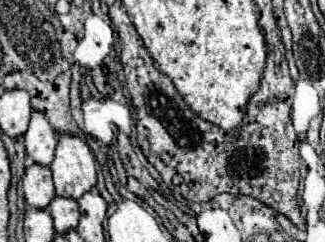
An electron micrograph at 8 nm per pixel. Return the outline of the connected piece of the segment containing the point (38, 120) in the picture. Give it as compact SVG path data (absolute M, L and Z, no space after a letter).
M34 110L32 118L30 118L30 126L24 134L26 154L30 156L30 160L34 160L42 166L50 166L50 162L54 158L56 142L58 142L58 132L50 126L50 122L48 122L48 118L44 118L44 114Z

